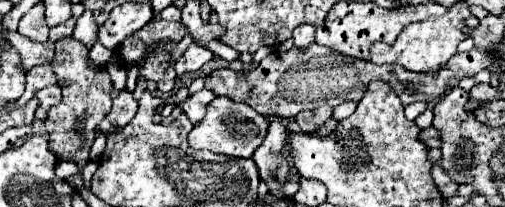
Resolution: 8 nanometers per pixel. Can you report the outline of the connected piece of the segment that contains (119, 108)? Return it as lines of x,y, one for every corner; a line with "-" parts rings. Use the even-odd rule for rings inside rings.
128,88
120,90
118,96
112,100
110,114
100,122
98,130
106,134
106,132
116,132
124,128
134,118
136,108
138,108
138,100
134,98
134,94

